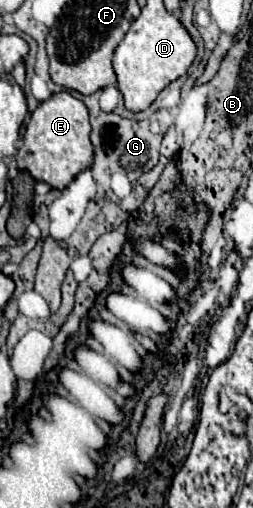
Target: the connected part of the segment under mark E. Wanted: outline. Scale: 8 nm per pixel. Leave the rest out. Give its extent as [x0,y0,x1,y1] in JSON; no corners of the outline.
[17,92,93,188]

